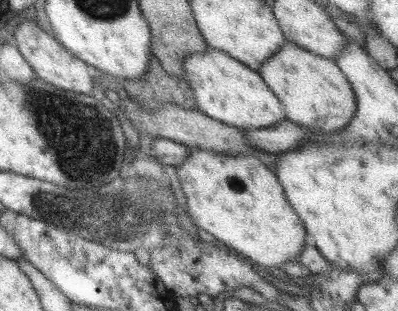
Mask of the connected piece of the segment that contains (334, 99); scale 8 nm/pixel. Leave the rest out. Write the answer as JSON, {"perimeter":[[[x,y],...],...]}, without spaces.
{"perimeter":[[[285,41],[283,46],[265,61],[258,71],[262,81],[272,90],[285,111],[285,119],[320,133],[336,132],[352,119],[356,98],[346,76],[334,60],[318,57],[297,45]]]}

